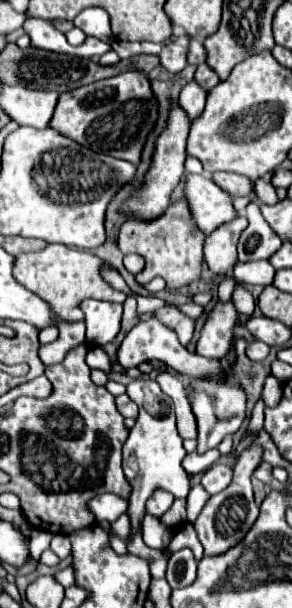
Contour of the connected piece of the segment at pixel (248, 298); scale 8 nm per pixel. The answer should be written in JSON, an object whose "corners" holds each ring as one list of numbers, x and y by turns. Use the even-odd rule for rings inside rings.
{"corners":[[235,283,235,289,233,289,233,295,231,295,231,301,237,309,239,315,247,315,251,317,253,315,253,309,255,309,255,301,253,301,253,295,241,285,241,283]]}

